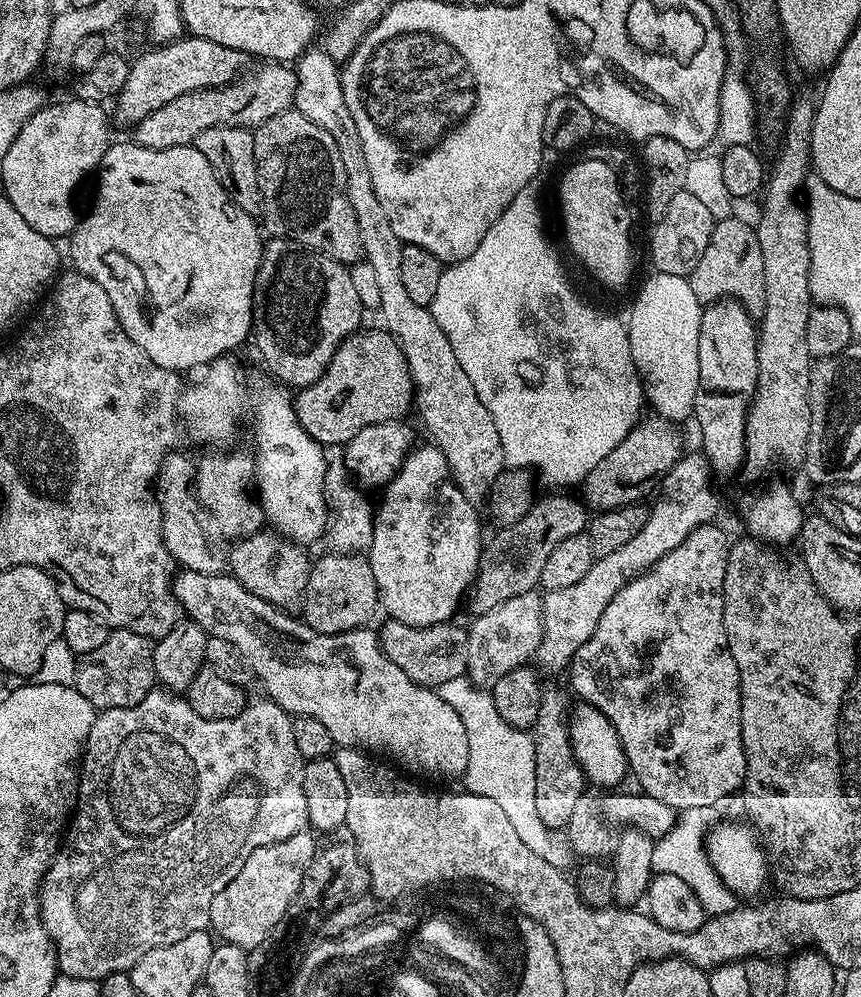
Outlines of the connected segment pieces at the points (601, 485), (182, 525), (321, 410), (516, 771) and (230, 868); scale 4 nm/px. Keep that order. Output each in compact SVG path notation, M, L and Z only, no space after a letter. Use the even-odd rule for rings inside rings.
M641 419L632 432L618 444L582 481L582 499L596 512L613 512L627 504L641 503L644 495L657 487L658 481L680 461L680 432L671 420ZM656 484L656 485L655 485Z
M176 455L165 457L154 481L154 495L156 503L160 505L162 522L160 536L164 539L166 550L181 569L189 568L195 572L210 574L216 568L216 556L208 545L208 532L204 529L205 517L194 491L194 464L186 457Z
M383 327L366 328L350 333L338 346L334 358L330 358L324 373L310 386L295 393L294 407L298 422L306 430L306 434L310 434L310 438L314 438L322 446L346 446L354 438L354 434L358 434L358 430L391 420L399 421L407 414L408 407L413 407L414 385L404 351L396 343L395 336Z
M467 675L442 682L438 691L442 702L454 706L458 718L462 718L462 726L466 726L470 754L462 777L463 787L474 794L494 798L494 802L506 810L506 818L510 818L514 830L518 830L518 838L522 838L538 858L546 858L546 862L555 868L567 869L567 864L574 860L572 845L563 831L548 828L542 818L538 818L538 802L534 798L533 737L523 728L510 726L510 722L498 714L491 691L476 687Z
M153 690L134 706L106 708L97 715L94 726L90 726L88 740L84 744L80 791L76 807L66 828L66 848L52 857L44 879L40 882L40 921L44 923L46 934L56 950L57 969L65 976L101 981L115 972L128 972L146 950L157 948L186 934L205 931L210 925L210 902L221 890L226 890L238 870L242 870L246 858L262 846L282 842L309 827L306 812L306 794L302 794L302 774L306 761L294 746L294 726L292 716L284 712L272 700L261 698L257 704L249 703L242 714L233 720L211 720L202 718L198 710L189 706L183 695L167 690Z

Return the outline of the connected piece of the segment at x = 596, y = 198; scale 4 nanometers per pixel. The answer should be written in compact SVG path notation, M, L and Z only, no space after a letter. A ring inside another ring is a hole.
M577 159L577 164L572 164L564 172L564 177L560 180L560 212L564 215L564 236L568 239L568 244L572 247L574 255L580 259L580 264L597 280L600 284L605 284L608 288L624 288L628 284L628 279L632 276L632 236L628 231L632 228L632 220L628 217L629 205L626 203L623 193L620 191L619 178L614 169L606 165L605 162Z

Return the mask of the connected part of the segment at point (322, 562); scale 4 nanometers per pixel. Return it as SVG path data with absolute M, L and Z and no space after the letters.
M329 552L313 563L301 604L301 617L311 629L332 635L365 627L379 609L377 583L368 560L357 553Z

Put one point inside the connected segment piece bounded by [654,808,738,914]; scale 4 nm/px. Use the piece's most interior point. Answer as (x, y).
(682, 851)

